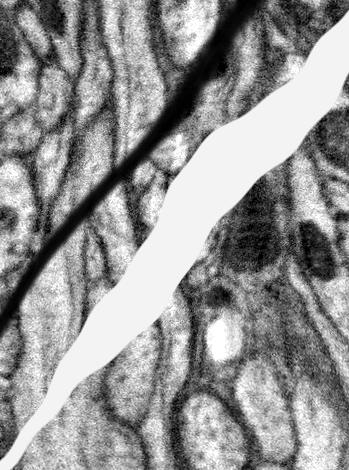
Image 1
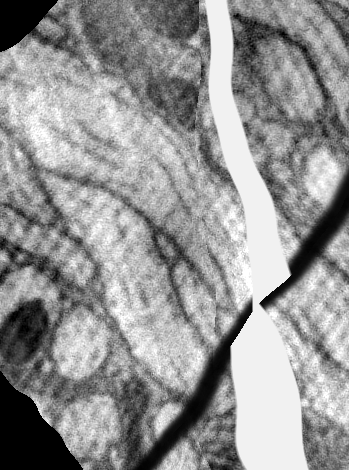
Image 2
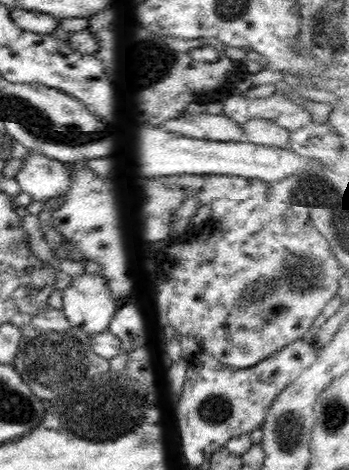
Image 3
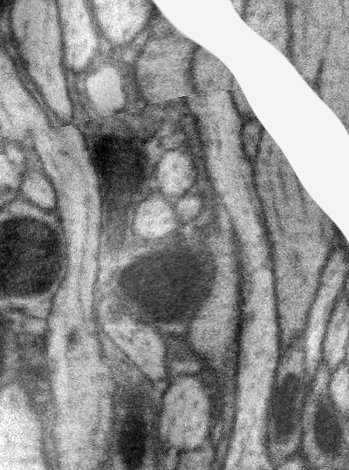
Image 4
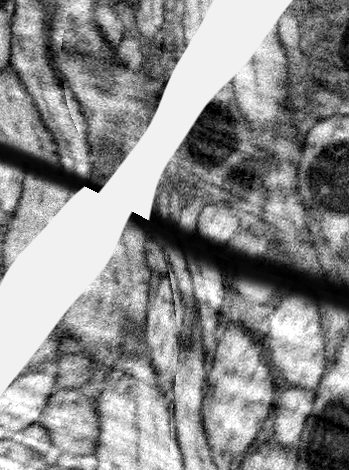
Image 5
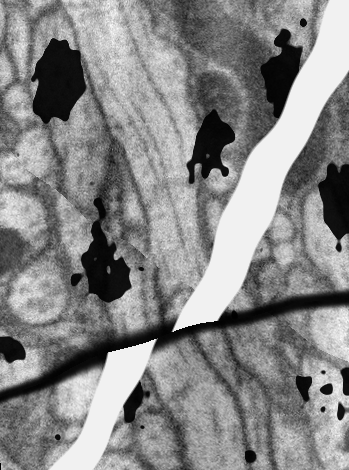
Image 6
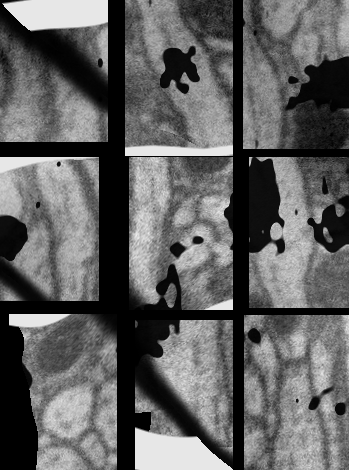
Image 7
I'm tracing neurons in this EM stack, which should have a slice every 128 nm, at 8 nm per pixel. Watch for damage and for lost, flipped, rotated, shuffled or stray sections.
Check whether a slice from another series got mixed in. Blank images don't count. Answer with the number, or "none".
3

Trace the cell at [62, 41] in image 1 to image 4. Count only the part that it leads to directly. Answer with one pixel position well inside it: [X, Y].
[330, 442]

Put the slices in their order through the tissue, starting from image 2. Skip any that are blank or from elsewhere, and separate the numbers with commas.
2, 6, 5, 7, 4, 1

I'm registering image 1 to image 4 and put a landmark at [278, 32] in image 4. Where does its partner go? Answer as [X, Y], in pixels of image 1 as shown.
[126, 360]

